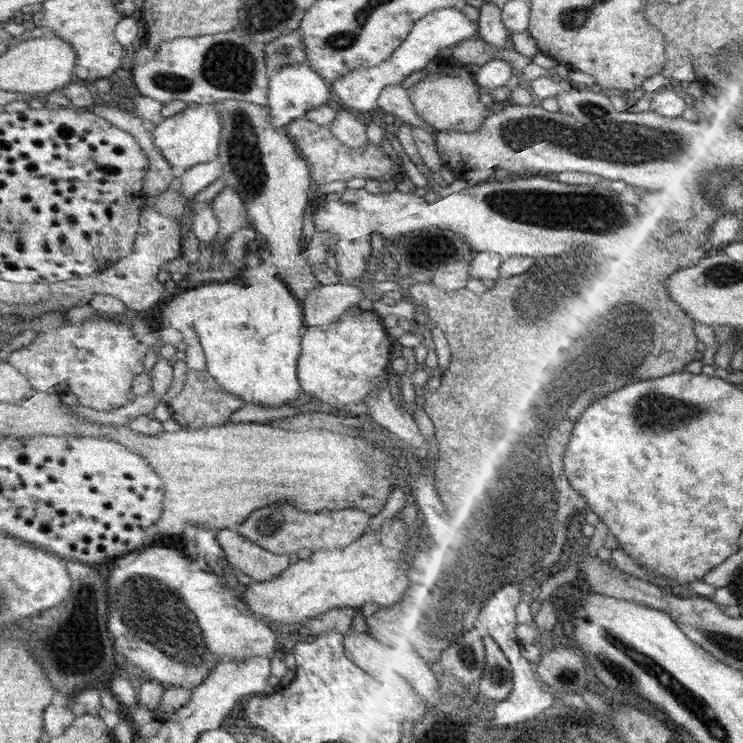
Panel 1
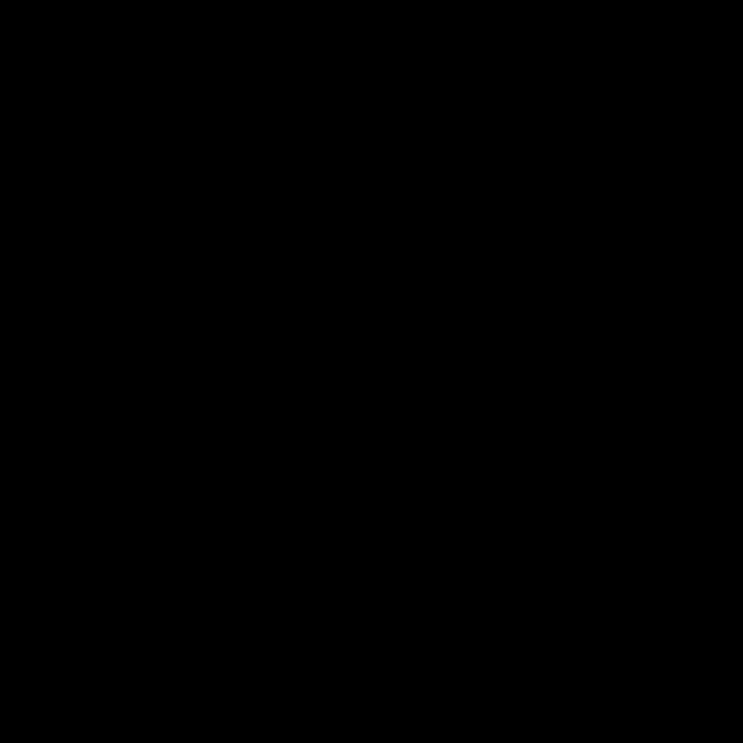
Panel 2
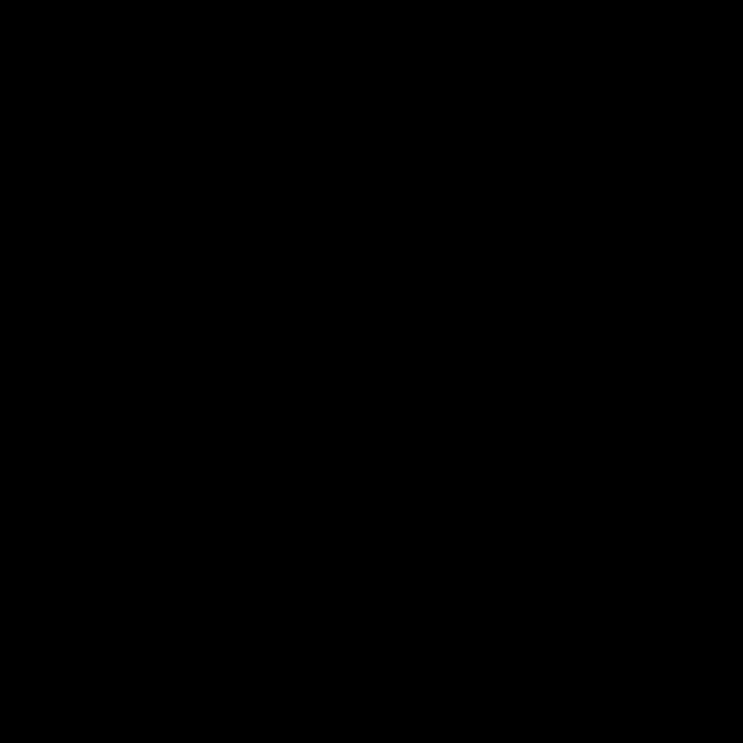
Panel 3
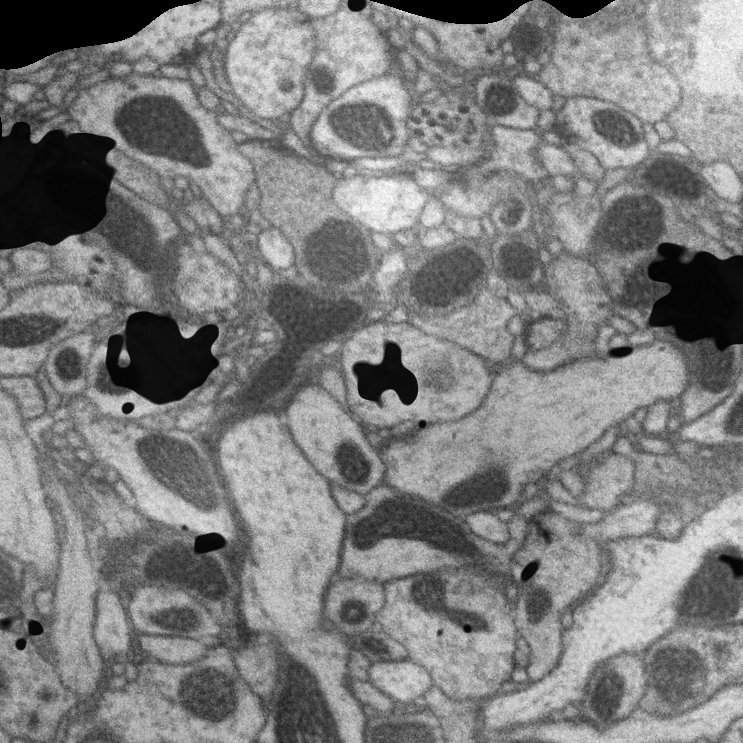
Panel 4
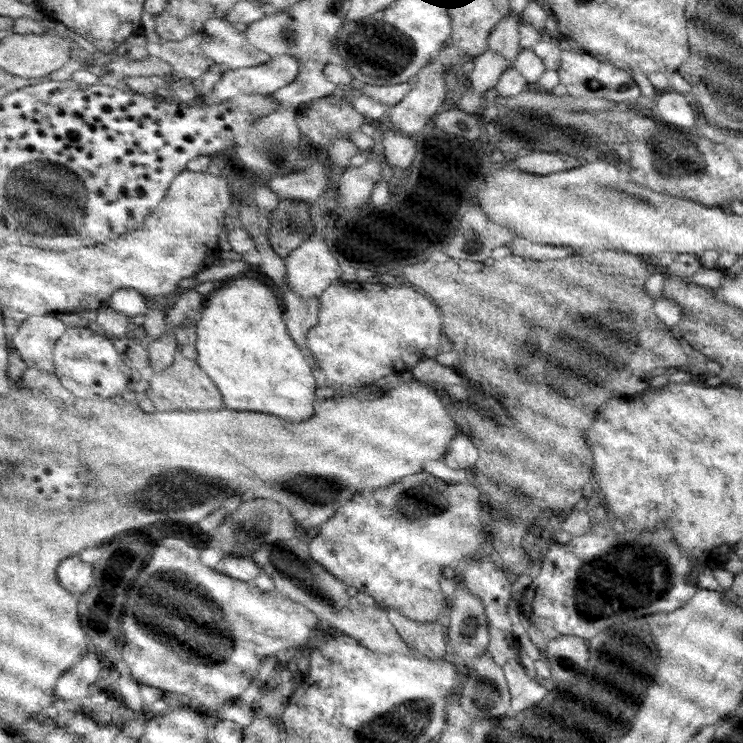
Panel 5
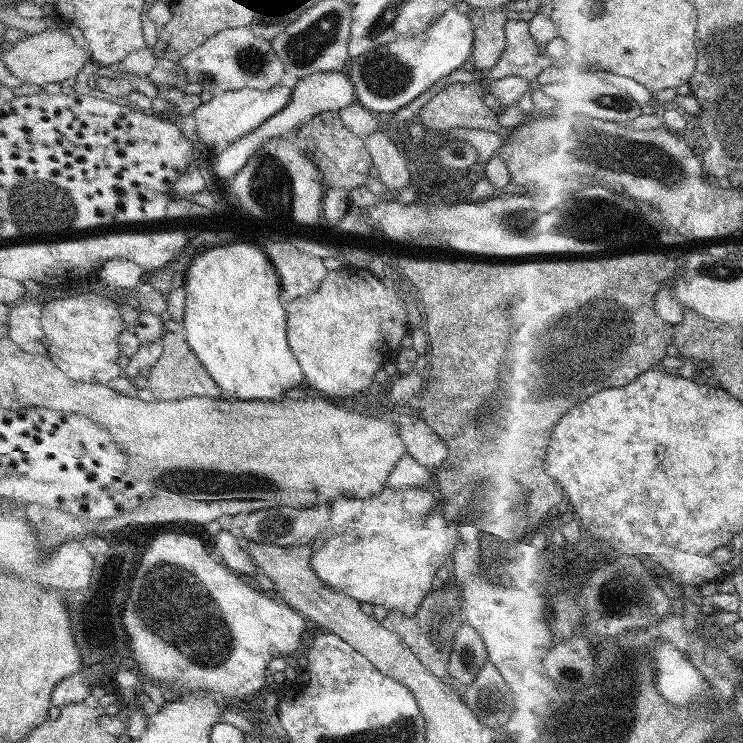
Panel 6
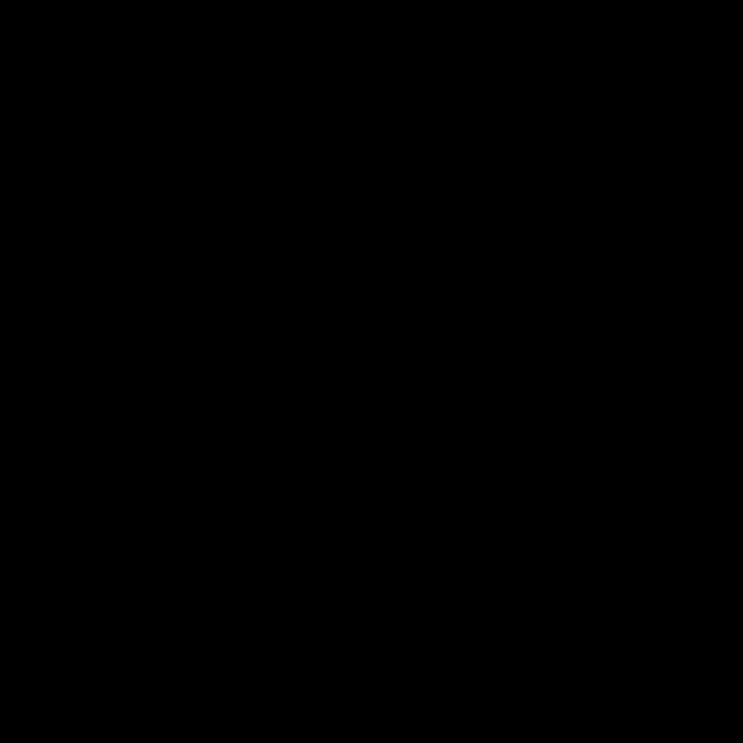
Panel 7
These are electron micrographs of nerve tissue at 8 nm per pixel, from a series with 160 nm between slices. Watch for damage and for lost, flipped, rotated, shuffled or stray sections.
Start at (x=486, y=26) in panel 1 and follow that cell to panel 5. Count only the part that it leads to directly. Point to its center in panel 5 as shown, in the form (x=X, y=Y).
(x=506, y=39)

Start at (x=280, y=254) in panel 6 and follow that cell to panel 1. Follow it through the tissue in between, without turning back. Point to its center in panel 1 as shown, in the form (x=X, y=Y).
(x=325, y=305)

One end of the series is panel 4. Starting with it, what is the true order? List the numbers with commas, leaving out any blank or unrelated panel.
4, 5, 6, 1

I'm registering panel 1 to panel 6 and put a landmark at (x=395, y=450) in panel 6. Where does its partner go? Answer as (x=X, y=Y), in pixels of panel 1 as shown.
(x=412, y=457)

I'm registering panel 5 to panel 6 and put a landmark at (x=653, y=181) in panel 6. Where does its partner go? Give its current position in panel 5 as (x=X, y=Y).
(x=654, y=156)

